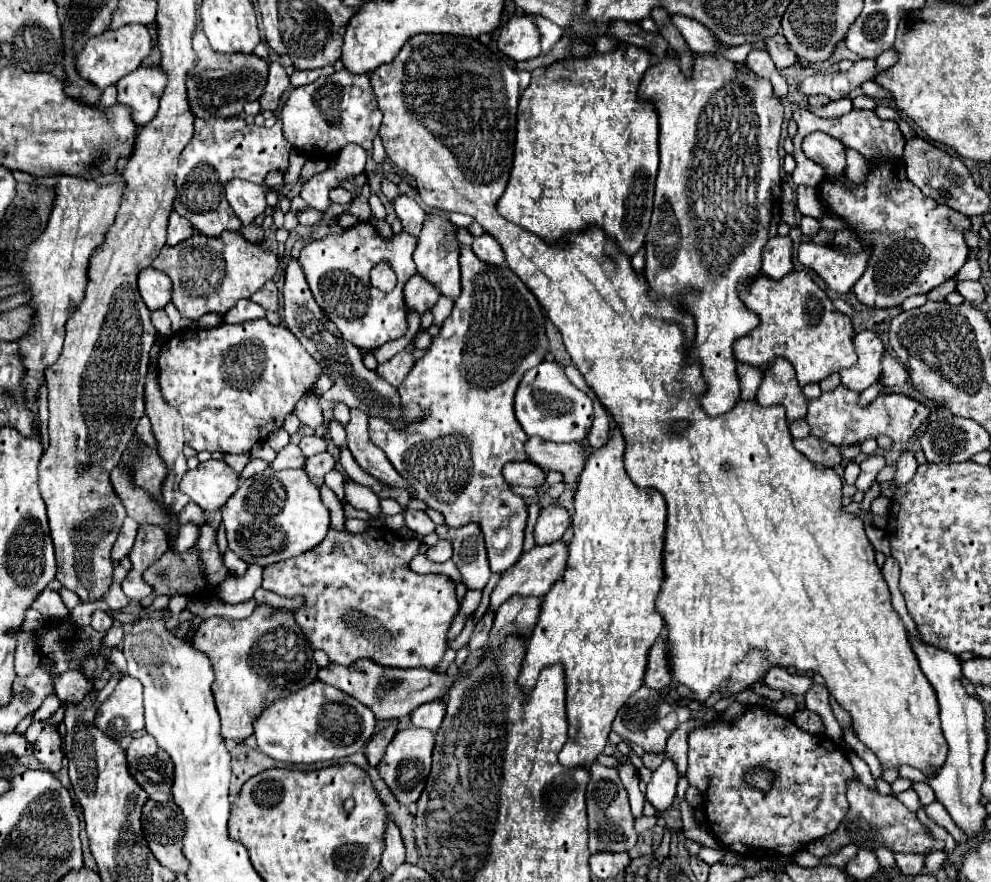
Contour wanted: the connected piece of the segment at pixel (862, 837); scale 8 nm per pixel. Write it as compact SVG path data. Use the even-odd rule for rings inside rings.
M850 781L848 783L848 803L850 811L846 819L840 823L838 831L834 831L828 837L822 837L820 841L812 841L806 851L816 855L816 857L828 857L842 849L844 845L858 845L860 849L878 849L886 847L894 853L920 853L926 855L928 851L942 851L944 841L934 839L926 827L916 819L916 813L910 813L896 797L892 795L880 795L878 791L866 789L860 781Z

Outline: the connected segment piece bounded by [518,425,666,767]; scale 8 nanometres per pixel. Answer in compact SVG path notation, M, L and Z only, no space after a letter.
M616 425L610 429L608 445L592 451L588 457L574 505L574 537L568 545L568 565L562 581L558 579L542 601L540 617L530 635L518 675L518 687L528 695L528 687L536 685L544 667L554 663L564 667L568 713L568 741L560 751L560 763L564 767L590 765L604 751L618 709L644 685L648 651L664 627L664 619L656 613L656 597L664 583L662 539L666 531L666 501L657 490L638 488L630 481L624 469L624 443Z

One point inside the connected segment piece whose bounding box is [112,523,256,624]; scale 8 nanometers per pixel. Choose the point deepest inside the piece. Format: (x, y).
(177, 572)

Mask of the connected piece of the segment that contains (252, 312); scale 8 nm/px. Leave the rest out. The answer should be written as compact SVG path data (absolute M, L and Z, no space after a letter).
M244 299L244 301L238 301L236 307L232 307L226 315L224 315L224 321L228 323L244 323L244 321L254 321L254 319L262 319L266 315L266 311L250 301L250 299Z

